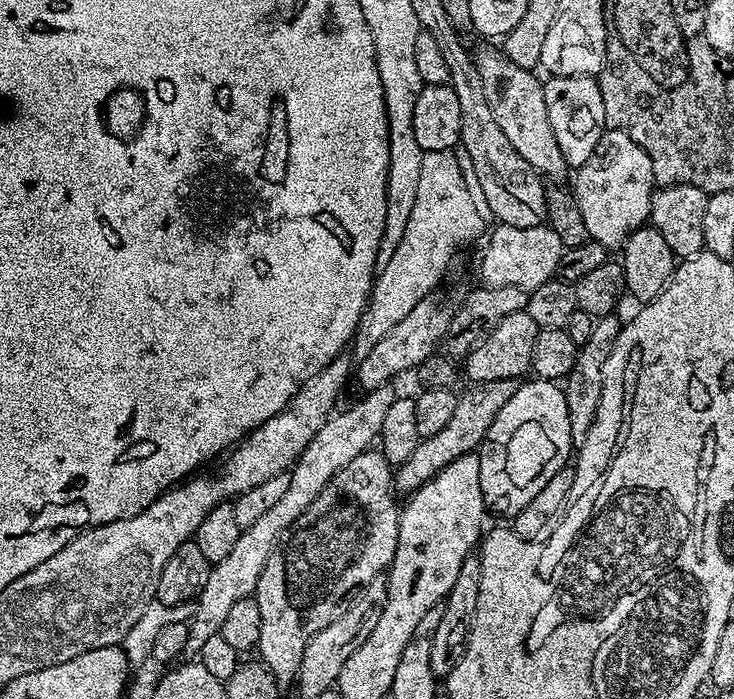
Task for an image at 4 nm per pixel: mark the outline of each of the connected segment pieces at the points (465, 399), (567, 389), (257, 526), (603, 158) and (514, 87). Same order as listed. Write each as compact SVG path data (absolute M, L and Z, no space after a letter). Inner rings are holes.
M498 378L494 382L476 382L468 386L472 388L465 387L456 397L454 418L450 418L450 422L442 430L438 430L438 434L421 440L414 454L410 454L410 458L406 458L406 462L395 469L395 487L415 490L450 462L468 452L476 452L483 444L494 418L498 418L498 410L502 410L502 406L506 406L506 402L514 398L520 386L519 379Z
M627 294L623 296L613 315L601 316L593 323L590 338L576 353L575 370L567 376L566 383L563 385L566 410L570 418L570 438L573 449L580 449L586 442L586 434L590 434L590 426L594 426L594 418L598 414L598 402L602 398L604 363L612 349L612 341L620 333L622 322L633 320L640 312L641 307L642 301L638 298Z
M394 387L376 388L362 395L364 397L357 404L350 405L345 412L337 411L329 415L318 430L318 434L314 434L314 438L306 446L304 453L296 459L295 464L291 465L290 486L285 496L275 506L270 506L270 510L266 510L266 514L262 514L258 522L241 531L238 542L234 542L234 550L230 550L227 558L222 558L222 562L213 564L212 573L210 578L206 578L206 586L199 594L192 617L196 621L196 632L191 632L192 644L196 644L199 652L206 641L220 634L222 622L226 622L234 602L247 600L255 593L258 578L270 554L276 549L280 537L308 509L310 502L314 502L318 494L322 494L330 478L338 474L338 470L354 462L358 454L369 451L377 443L382 422L386 419L390 406L394 406L398 395L397 389L392 388Z
M623 128L605 130L598 146L594 146L594 154L586 158L582 167L575 169L574 176L576 205L582 210L582 222L586 222L591 239L609 250L616 250L635 228L649 223L654 191L652 163L646 150L642 150Z
M501 62L484 72L484 89L486 98L492 101L494 122L498 122L502 134L510 138L510 146L514 146L514 150L518 150L518 154L522 154L522 158L526 158L526 162L530 162L530 166L541 177L549 181L552 179L552 182L560 182L564 175L569 175L570 169L558 146L558 138L554 138L554 130L550 130L544 84L535 76L536 74L527 68ZM500 84L504 84L501 92Z

